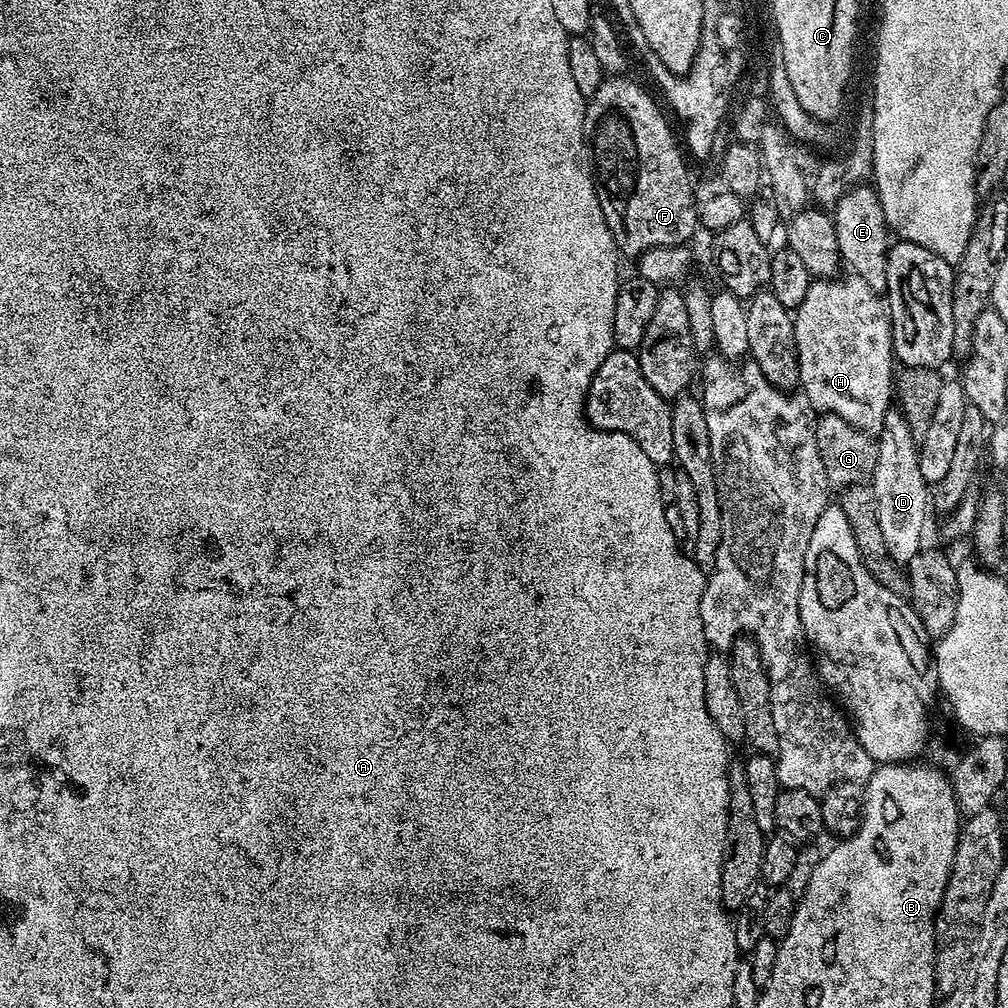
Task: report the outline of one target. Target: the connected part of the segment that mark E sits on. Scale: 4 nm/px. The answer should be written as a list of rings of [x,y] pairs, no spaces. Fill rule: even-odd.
[[[859,186],[849,189],[834,207],[834,221],[837,232],[837,242],[845,265],[855,275],[870,286],[877,294],[887,293],[887,258],[890,251],[890,229],[882,202],[878,198],[875,187]]]

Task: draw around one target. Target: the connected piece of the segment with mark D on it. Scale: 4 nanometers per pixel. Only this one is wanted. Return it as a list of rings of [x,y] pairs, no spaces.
[[[890,410],[884,419],[884,428],[878,436],[878,466],[870,486],[875,492],[876,513],[883,542],[893,561],[906,566],[921,551],[922,534],[930,512],[930,486],[922,476],[919,447],[908,420],[896,410]]]

